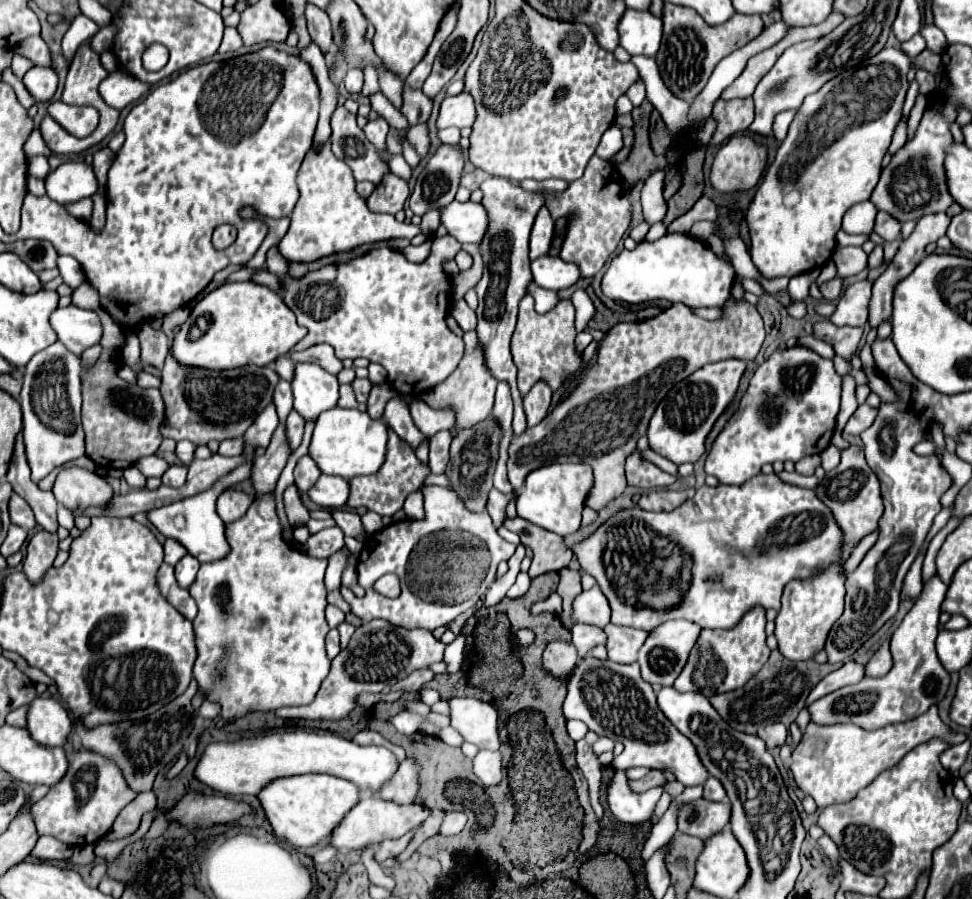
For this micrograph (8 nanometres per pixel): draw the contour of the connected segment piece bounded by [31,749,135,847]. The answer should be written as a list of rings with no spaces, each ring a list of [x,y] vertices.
[[[83,749],[73,755],[69,775],[65,775],[65,779],[57,783],[57,787],[51,787],[49,793],[31,807],[31,815],[39,837],[49,835],[71,847],[87,843],[91,837],[93,845],[109,833],[115,817],[129,801],[133,801],[133,797],[135,793],[127,787],[121,771],[117,771],[117,767],[109,763],[109,759],[101,759],[101,755],[93,755],[91,751]]]

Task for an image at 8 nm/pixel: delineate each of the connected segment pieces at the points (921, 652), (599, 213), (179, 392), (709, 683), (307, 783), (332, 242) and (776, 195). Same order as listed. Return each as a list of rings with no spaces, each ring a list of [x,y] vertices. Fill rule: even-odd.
[[[933,577],[919,595],[917,603],[905,615],[903,623],[891,637],[891,655],[893,669],[879,679],[865,677],[857,685],[841,687],[815,703],[809,705],[811,721],[829,725],[829,723],[855,723],[865,729],[879,729],[891,723],[901,723],[925,713],[931,705],[941,703],[949,691],[951,677],[947,669],[941,665],[935,639],[939,633],[939,607],[945,599],[947,585],[941,583],[939,577]]]
[[[593,155],[581,179],[567,185],[565,191],[539,191],[545,197],[545,207],[553,219],[567,217],[567,233],[561,247],[561,259],[581,267],[581,277],[593,277],[611,253],[617,249],[633,219],[631,193],[635,187],[623,187],[619,173],[611,161]]]
[[[169,355],[163,367],[163,383],[161,383],[161,393],[165,399],[165,423],[161,427],[161,433],[163,437],[169,437],[173,441],[187,439],[197,445],[205,445],[211,439],[223,441],[231,437],[241,437],[249,429],[257,413],[261,413],[263,407],[267,407],[273,401],[273,391],[277,383],[279,383],[279,375],[271,367],[249,365],[237,371],[223,371],[219,377],[217,371],[185,371],[183,367],[177,367],[177,363],[173,363],[173,357]]]
[[[755,607],[741,619],[741,625],[733,629],[721,629],[721,631],[703,629],[697,647],[693,647],[687,665],[673,683],[673,687],[681,693],[699,691],[705,697],[713,697],[725,691],[735,691],[743,687],[753,675],[759,673],[767,657],[769,657],[769,647],[765,645],[765,611],[761,607]]]
[[[295,775],[269,783],[257,797],[279,839],[285,839],[293,847],[315,847],[325,843],[345,815],[359,803],[359,787],[333,775]]]
[[[331,141],[323,143],[319,149],[309,149],[297,175],[297,185],[301,197],[291,215],[291,225],[279,243],[279,251],[287,261],[315,261],[331,253],[349,251],[363,243],[375,243],[395,237],[413,239],[421,233],[421,227],[413,223],[397,223],[391,215],[373,215],[367,209],[365,199],[355,191],[355,177],[331,151]]]
[[[885,47],[875,57],[865,59],[859,69],[843,71],[827,85],[823,85],[817,93],[805,97],[785,141],[777,149],[775,161],[767,169],[763,183],[759,185],[747,211],[751,259],[765,279],[797,277],[815,267],[823,267],[823,263],[831,259],[837,245],[835,235],[841,229],[843,215],[853,205],[867,201],[877,185],[881,159],[891,145],[893,129],[901,117],[905,93],[909,87],[909,65],[911,59],[901,49]],[[791,191],[799,193],[799,201],[793,207],[785,205],[785,195],[789,195]]]

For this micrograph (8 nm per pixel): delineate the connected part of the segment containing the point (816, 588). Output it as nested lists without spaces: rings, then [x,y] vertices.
[[[837,563],[837,567],[833,567],[833,571],[825,571],[825,575],[815,575],[813,579],[805,581],[793,581],[785,587],[781,599],[783,605],[775,619],[775,637],[779,641],[779,651],[785,659],[809,661],[825,647],[833,623],[843,613],[843,583],[845,577],[841,575],[841,563]]]

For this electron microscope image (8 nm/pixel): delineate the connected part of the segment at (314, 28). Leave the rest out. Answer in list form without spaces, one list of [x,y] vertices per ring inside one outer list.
[[[307,5],[305,19],[307,19],[307,27],[309,27],[309,35],[311,35],[313,43],[317,43],[321,53],[327,55],[333,47],[333,31],[331,31],[331,21],[329,21],[327,13],[317,11],[317,7]]]

